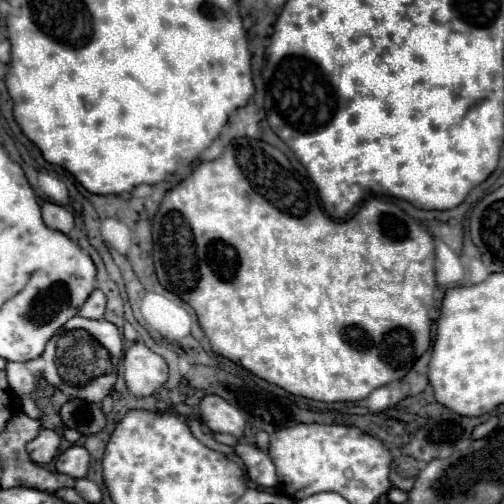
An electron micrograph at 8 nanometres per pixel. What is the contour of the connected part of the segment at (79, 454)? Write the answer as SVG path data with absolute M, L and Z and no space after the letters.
M71 446L69 450L57 456L55 468L59 474L67 474L71 478L83 478L89 468L89 452L83 446Z

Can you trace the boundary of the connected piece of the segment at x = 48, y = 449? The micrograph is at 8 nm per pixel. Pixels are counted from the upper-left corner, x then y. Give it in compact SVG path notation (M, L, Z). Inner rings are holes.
M45 428L37 434L37 438L33 438L27 444L29 458L35 464L49 464L57 454L57 448L59 448L59 436L53 430L45 430Z

